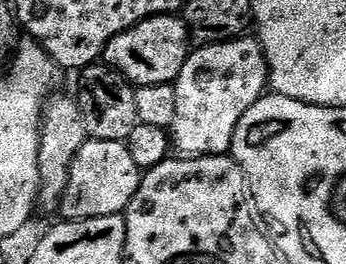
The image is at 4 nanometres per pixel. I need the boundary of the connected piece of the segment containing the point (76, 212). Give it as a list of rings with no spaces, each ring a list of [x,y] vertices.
[[[89,139],[83,149],[79,149],[71,165],[71,177],[67,179],[67,190],[63,193],[60,218],[68,221],[122,214],[131,205],[135,193],[139,193],[142,174],[143,168],[135,165],[125,143]]]

